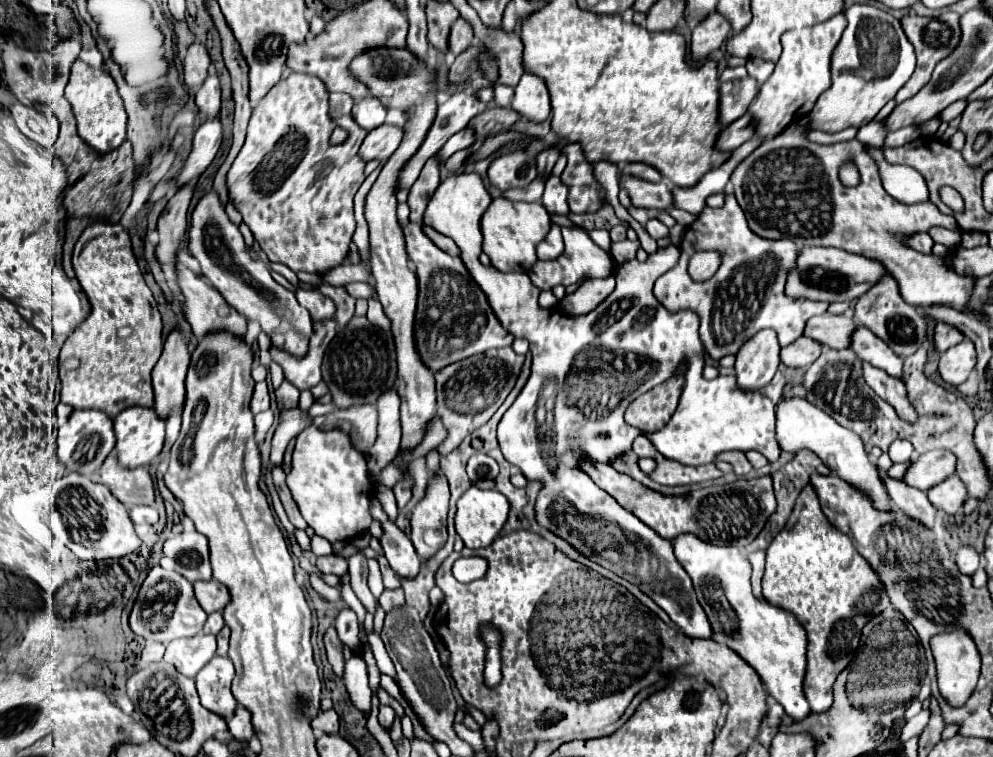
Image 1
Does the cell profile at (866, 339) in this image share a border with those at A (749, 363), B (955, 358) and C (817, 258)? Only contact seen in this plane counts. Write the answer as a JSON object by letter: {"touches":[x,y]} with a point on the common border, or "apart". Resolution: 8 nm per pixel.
{"A":"apart","B":"apart","C":"apart"}

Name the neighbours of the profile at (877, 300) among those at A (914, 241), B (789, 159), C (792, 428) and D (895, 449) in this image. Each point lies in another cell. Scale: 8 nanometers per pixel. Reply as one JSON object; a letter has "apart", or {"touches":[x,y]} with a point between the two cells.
{"A":"apart","B":{"touches":[900,293]},"C":"apart","D":"apart"}

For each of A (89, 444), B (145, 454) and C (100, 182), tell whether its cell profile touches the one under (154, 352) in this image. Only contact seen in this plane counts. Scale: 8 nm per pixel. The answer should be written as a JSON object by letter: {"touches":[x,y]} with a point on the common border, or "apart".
{"A":{"touches":[95,409]},"B":{"touches":[131,406]},"C":{"touches":[80,235]}}

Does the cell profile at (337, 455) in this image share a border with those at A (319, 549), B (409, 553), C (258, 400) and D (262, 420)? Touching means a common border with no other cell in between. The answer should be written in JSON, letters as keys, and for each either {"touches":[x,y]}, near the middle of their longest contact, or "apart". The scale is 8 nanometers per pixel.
{"A":{"touches":[323,538]},"B":{"touches":[370,507]},"C":"apart","D":"apart"}

